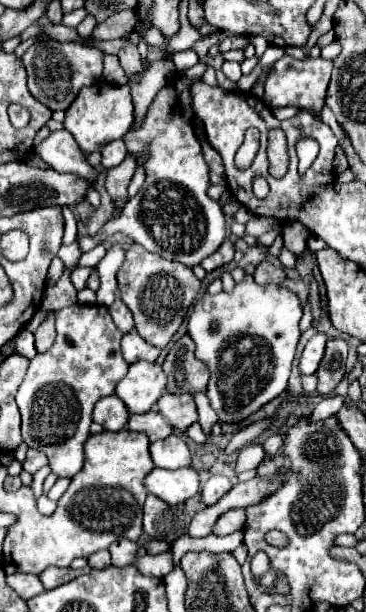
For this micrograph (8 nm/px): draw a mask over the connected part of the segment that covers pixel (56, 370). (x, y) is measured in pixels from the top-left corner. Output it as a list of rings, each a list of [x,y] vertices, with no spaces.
[[[70,305],[60,311],[56,311],[56,331],[58,337],[54,345],[42,353],[36,355],[30,361],[28,373],[16,393],[16,403],[22,413],[22,439],[28,447],[34,447],[42,451],[48,457],[48,465],[56,477],[74,477],[82,465],[84,465],[84,441],[90,435],[90,423],[92,423],[92,409],[94,403],[100,397],[112,395],[116,383],[126,375],[128,363],[122,357],[120,351],[120,339],[122,333],[114,325],[108,307],[104,305]]]

